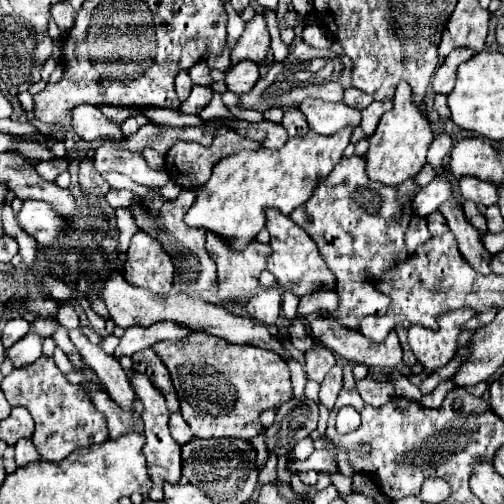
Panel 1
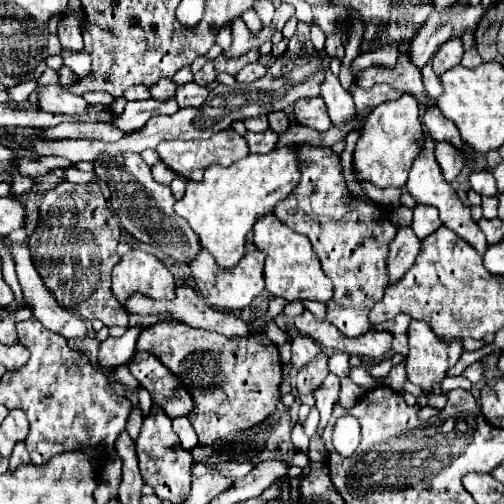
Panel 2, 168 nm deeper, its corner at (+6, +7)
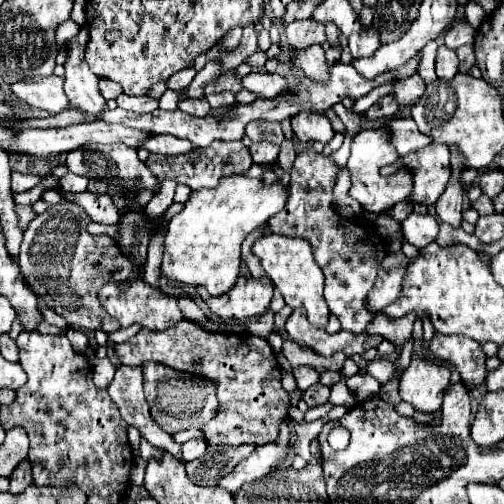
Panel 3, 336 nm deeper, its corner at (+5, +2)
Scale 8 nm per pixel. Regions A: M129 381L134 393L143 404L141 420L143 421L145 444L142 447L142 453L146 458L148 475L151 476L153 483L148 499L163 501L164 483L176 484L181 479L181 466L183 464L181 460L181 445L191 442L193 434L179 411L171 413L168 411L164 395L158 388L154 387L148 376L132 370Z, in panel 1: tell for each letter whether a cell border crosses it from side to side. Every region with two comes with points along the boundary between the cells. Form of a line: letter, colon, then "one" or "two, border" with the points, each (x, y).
A: two, border (171, 413), (168, 416), (168, 429), (170, 434), (181, 444)

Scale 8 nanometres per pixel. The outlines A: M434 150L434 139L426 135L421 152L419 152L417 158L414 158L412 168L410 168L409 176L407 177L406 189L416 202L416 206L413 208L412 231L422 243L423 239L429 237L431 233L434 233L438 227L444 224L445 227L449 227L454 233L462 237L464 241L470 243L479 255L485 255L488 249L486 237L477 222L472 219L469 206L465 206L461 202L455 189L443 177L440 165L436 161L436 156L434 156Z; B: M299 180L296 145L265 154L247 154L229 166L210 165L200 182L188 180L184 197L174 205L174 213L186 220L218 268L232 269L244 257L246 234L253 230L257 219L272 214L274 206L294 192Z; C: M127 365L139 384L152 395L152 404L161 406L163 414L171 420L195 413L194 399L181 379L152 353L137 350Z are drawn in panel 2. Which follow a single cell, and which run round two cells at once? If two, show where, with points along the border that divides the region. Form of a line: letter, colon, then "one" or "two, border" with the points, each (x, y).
A: two, border (416, 204), (422, 203), (433, 206), (437, 210), (442, 224)
B: one
C: one

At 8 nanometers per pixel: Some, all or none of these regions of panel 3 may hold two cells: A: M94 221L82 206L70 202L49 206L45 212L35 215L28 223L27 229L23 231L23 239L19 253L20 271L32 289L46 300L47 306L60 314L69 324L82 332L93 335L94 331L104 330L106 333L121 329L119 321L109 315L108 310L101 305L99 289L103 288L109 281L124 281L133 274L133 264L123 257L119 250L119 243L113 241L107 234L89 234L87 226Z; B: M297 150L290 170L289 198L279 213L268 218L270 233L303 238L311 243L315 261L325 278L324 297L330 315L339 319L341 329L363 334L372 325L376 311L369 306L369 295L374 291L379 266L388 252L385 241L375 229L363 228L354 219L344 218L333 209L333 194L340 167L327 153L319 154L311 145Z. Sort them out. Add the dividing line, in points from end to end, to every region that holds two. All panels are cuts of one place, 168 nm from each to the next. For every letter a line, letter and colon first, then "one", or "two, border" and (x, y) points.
A: one
B: one

